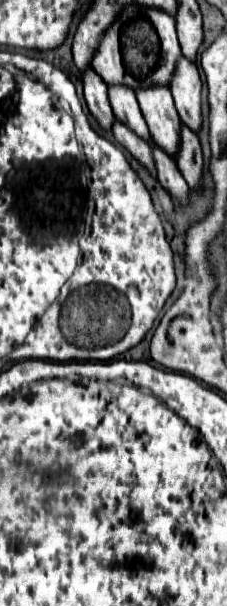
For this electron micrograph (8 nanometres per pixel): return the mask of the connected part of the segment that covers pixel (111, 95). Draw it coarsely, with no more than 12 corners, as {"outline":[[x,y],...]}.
{"outline":[[108,85],[116,119],[144,139],[148,125],[128,85]]}

